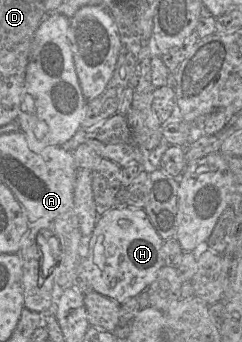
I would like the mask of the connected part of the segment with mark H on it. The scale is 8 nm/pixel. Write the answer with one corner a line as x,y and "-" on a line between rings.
115,206
99,217
91,234
88,256
83,261
85,277
96,292
123,304
127,299
146,291
156,279
157,273
164,266
163,243
164,240
153,227
144,208

